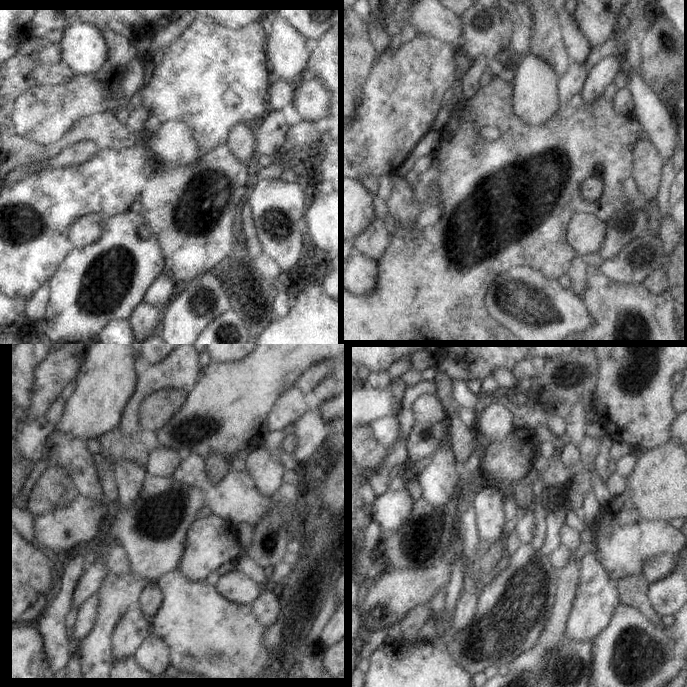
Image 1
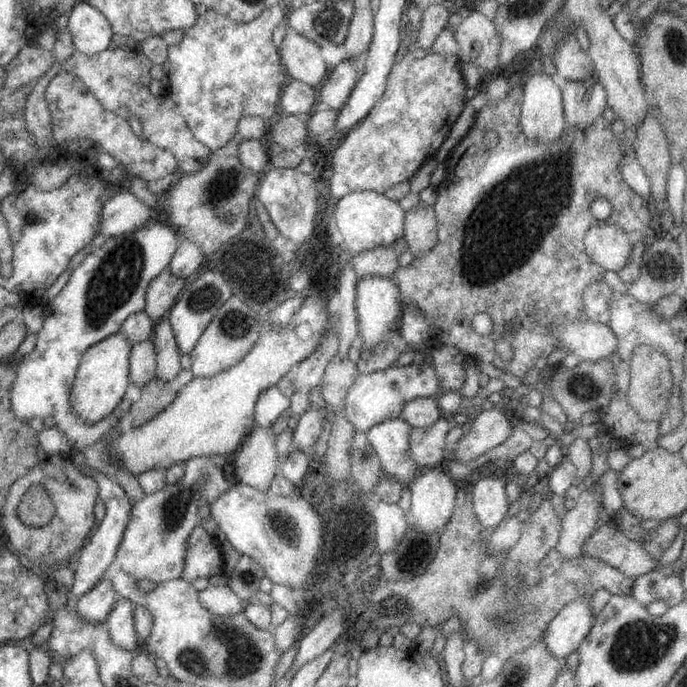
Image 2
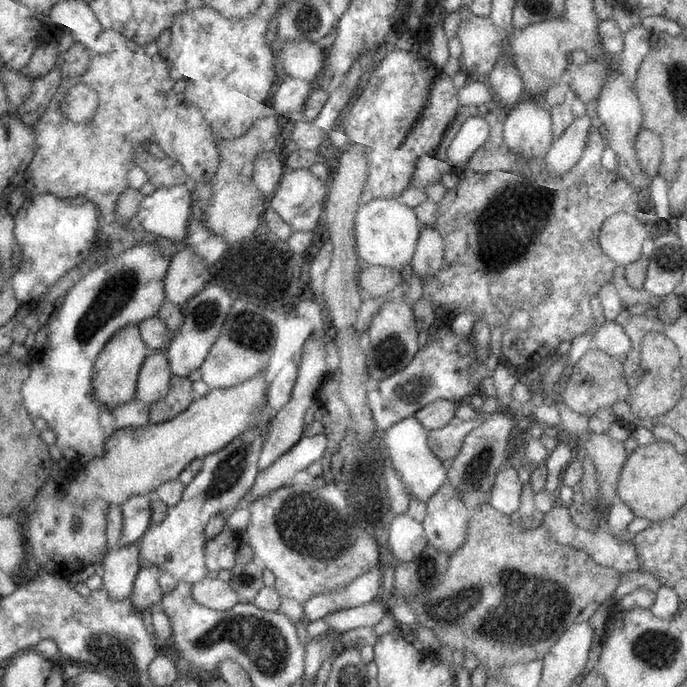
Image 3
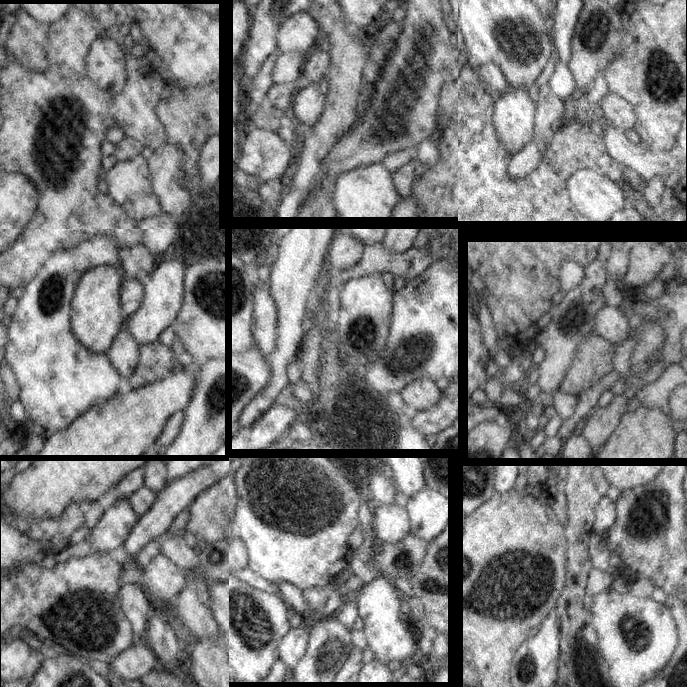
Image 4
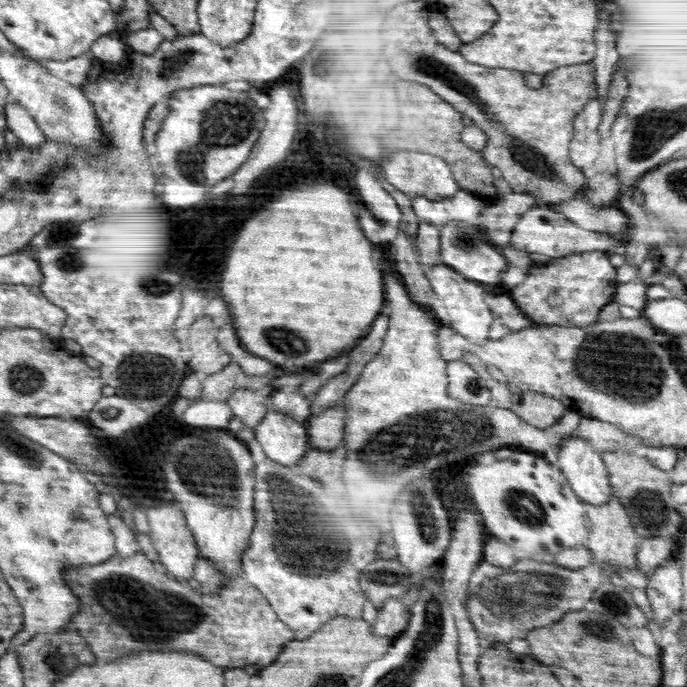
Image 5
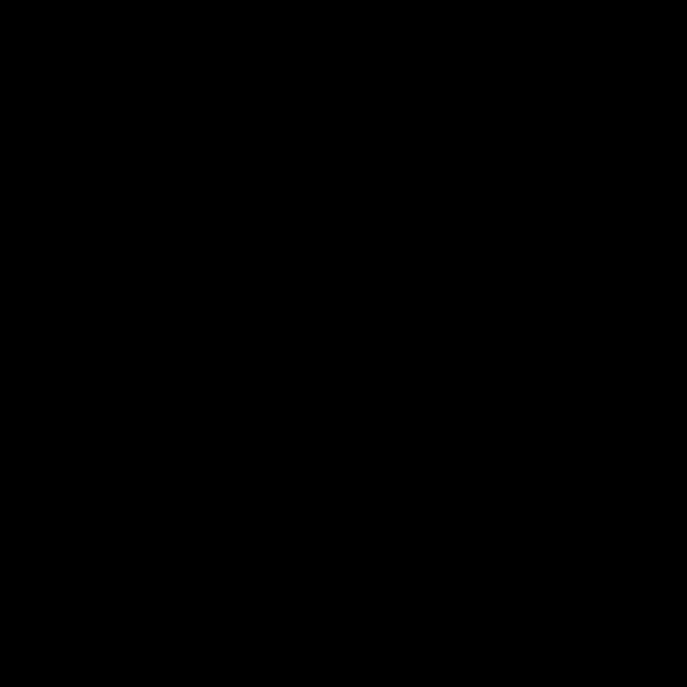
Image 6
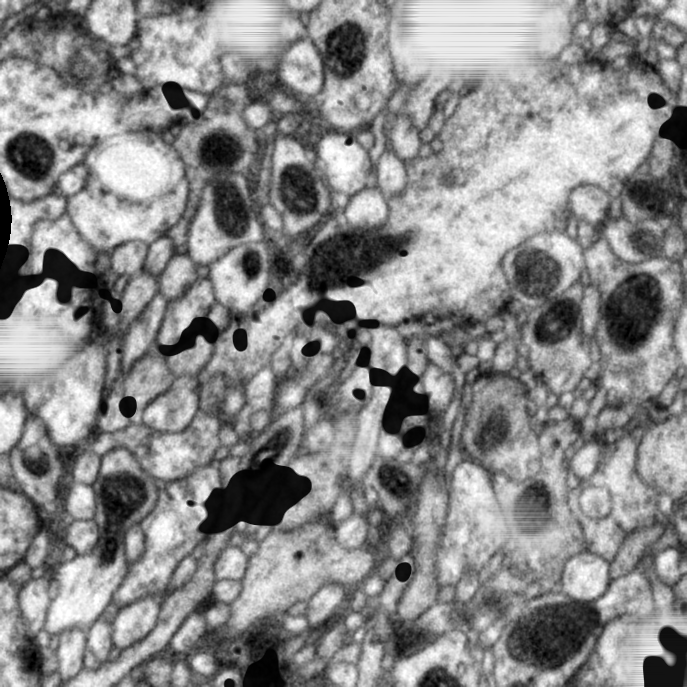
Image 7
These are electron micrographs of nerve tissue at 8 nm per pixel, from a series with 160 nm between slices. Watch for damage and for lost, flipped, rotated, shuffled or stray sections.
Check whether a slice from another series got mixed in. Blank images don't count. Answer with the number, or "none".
5

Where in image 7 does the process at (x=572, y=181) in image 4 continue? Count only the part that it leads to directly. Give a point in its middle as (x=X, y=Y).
(x=589, y=204)

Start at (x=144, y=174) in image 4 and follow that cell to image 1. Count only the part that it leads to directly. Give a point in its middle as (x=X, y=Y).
(x=87, y=231)

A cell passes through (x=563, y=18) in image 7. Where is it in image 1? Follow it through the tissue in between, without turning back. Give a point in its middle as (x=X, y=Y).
(x=535, y=93)

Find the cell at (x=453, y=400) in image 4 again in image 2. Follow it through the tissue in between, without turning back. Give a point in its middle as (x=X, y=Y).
(x=427, y=444)

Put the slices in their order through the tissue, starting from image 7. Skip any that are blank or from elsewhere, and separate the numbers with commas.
7, 1, 2, 3, 4

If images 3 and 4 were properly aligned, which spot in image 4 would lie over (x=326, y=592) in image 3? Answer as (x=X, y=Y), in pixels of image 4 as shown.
(x=297, y=558)

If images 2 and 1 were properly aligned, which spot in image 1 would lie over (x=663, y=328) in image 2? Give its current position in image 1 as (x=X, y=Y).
(x=649, y=311)

